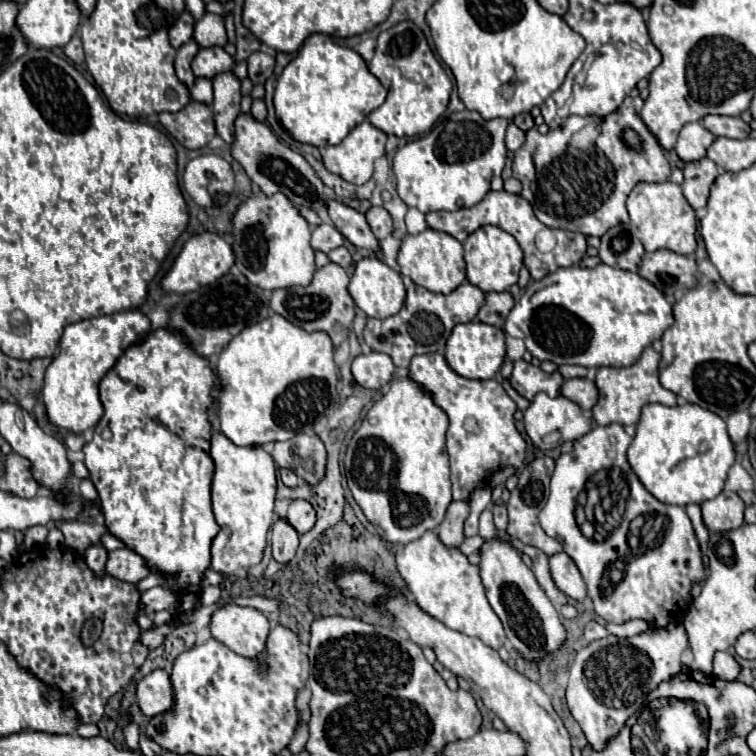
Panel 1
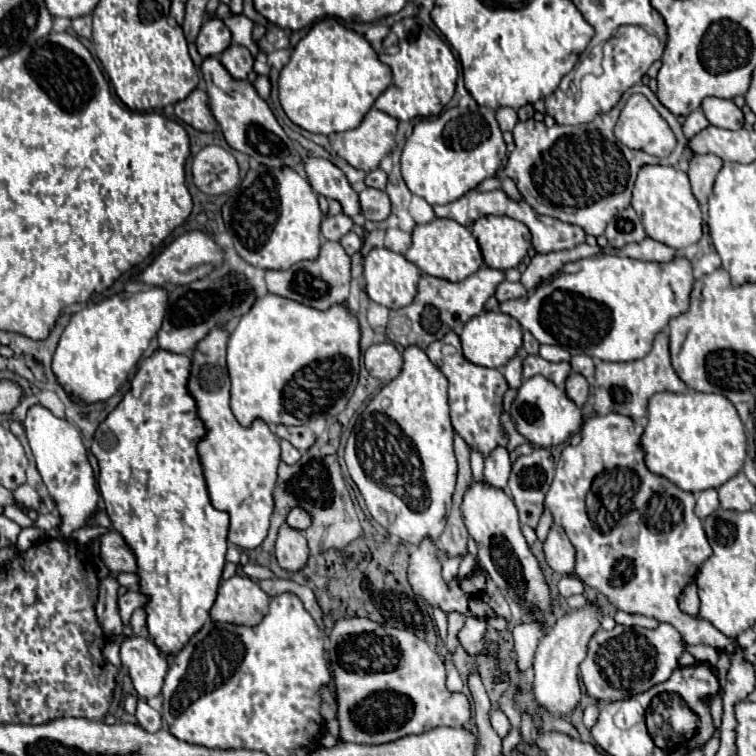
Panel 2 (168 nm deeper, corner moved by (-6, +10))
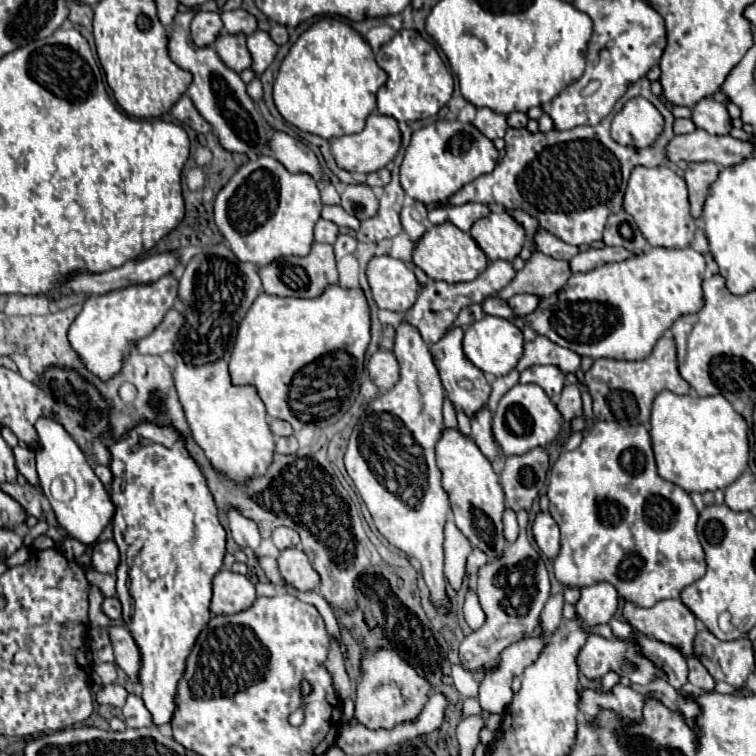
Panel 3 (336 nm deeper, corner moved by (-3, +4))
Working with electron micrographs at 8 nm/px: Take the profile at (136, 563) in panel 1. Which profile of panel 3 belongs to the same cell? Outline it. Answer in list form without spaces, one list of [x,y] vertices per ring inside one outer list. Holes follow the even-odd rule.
[[[113,540],[107,542],[99,542],[93,546],[93,568],[97,572],[105,572],[105,574],[115,574],[115,568],[119,564],[121,556],[119,556],[119,548]]]

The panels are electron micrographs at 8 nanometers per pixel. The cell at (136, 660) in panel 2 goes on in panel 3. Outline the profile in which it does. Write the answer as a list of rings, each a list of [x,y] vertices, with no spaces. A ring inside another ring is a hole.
[[[109,626],[107,634],[111,638],[111,646],[115,652],[117,666],[127,672],[127,676],[137,682],[139,676],[139,648],[135,646],[135,640],[127,632],[125,626]]]

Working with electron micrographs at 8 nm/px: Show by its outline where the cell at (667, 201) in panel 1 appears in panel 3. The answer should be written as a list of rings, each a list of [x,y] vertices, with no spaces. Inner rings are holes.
[[[665,164],[655,168],[645,168],[645,166],[633,168],[623,196],[623,208],[635,218],[639,230],[643,232],[643,236],[651,246],[683,248],[693,242],[695,220],[689,214],[685,180]]]

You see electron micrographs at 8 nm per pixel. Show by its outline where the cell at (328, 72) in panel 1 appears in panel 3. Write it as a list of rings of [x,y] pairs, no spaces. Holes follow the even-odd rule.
[[[325,16],[291,46],[275,78],[273,98],[289,124],[321,138],[335,138],[365,128],[367,116],[377,108],[377,90],[385,80],[387,74],[377,66],[367,40],[349,24]]]

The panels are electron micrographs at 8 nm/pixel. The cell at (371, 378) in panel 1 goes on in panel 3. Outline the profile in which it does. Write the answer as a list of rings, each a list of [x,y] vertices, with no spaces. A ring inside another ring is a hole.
[[[377,350],[367,362],[367,370],[369,370],[373,384],[381,392],[391,390],[399,382],[399,364],[397,364],[393,352]]]

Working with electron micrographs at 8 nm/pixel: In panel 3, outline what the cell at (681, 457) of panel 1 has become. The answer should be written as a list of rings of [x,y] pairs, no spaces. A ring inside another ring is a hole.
[[[663,390],[651,410],[651,440],[659,476],[687,492],[713,492],[727,488],[747,468],[747,422],[723,396],[679,396]]]

